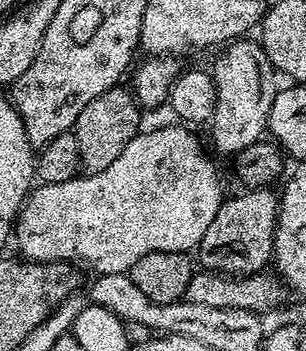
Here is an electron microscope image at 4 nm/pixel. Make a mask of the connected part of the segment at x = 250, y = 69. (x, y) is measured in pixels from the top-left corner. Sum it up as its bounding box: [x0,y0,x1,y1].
[208,38,280,158]

